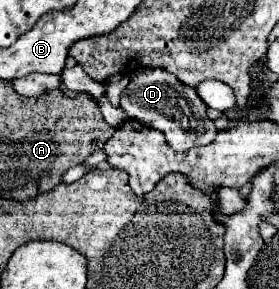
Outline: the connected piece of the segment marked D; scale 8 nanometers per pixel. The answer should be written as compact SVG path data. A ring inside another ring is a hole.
M143 68L131 76L127 88L121 94L121 108L129 118L165 132L167 144L177 152L185 152L191 146L209 144L217 134L213 120L207 116L207 104L197 94L197 88L183 86L183 82L179 82L171 72L163 68Z

